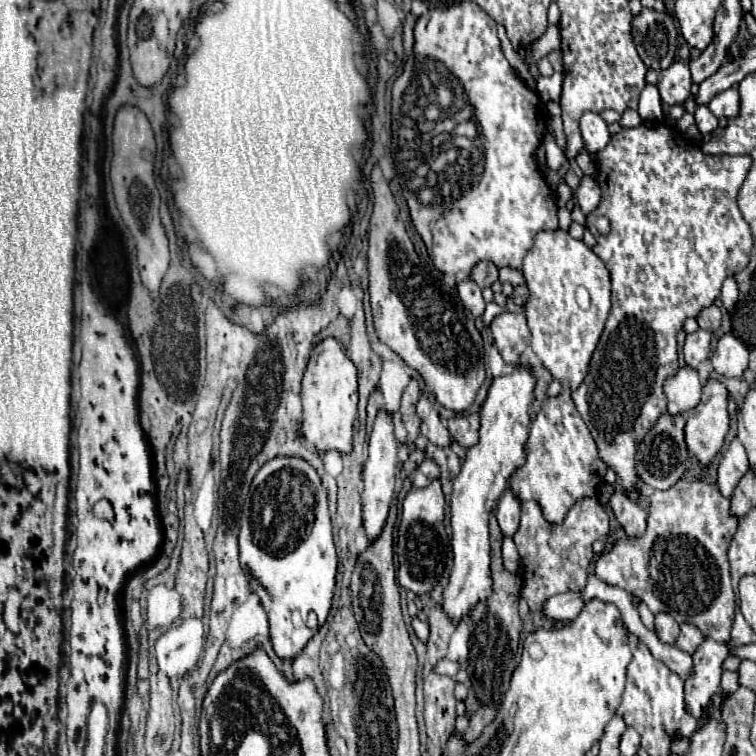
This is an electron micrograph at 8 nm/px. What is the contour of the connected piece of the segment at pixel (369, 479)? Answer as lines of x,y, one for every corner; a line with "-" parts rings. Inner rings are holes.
378,412
376,422
374,422
374,430
370,436
370,456
364,466
364,490
362,490
362,520
364,520
368,542
376,542
378,536
382,534
386,518
388,518
388,510
394,500
396,452
398,452
398,442
394,438
392,416
386,412

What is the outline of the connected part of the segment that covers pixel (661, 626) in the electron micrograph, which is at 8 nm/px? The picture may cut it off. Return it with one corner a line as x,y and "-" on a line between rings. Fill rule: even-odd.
666,612
656,614
656,634
664,644
674,644
678,638
678,632
680,632
678,624
670,614

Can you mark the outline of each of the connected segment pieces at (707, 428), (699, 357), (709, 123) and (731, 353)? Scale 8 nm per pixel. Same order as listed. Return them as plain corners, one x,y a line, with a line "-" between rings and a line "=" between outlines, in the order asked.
708,380
704,384
704,392
702,392
702,400
694,410
688,410
684,414
686,418
686,444
688,450
700,460
700,466
708,466
712,462
712,458
718,454
718,450
724,444
724,438
728,434
728,390
722,382
718,380
=
696,330
686,336
684,342
684,360
688,366
696,368
700,362
704,362
710,354
710,342
712,332
710,330
=
698,106
694,112
694,118
696,118
696,126
702,134
710,134
718,126
718,118
708,110
708,106
=
724,334
716,344
712,366
718,374
742,376
748,368
748,348
732,334

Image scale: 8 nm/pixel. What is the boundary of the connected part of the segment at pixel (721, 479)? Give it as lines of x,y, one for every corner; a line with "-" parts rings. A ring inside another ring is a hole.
734,438
726,452
722,454
722,460
718,464
718,488
722,492
722,496
730,498
734,486
738,484
738,480
748,472
750,464
748,464
748,456
746,450
742,446
742,442
738,442
738,438

